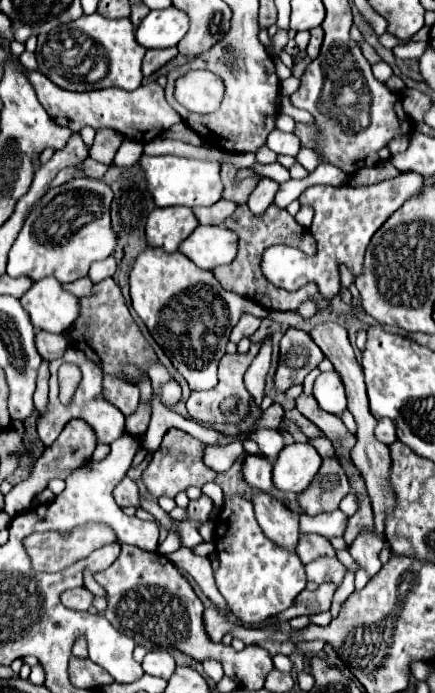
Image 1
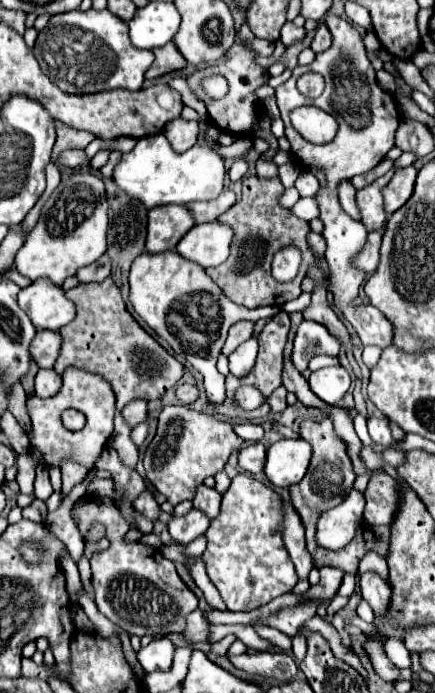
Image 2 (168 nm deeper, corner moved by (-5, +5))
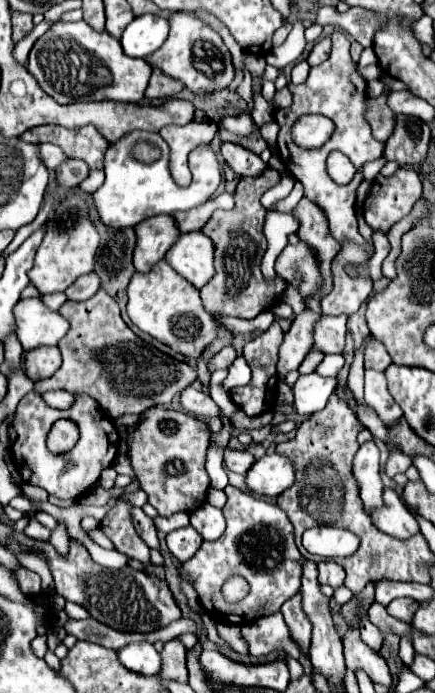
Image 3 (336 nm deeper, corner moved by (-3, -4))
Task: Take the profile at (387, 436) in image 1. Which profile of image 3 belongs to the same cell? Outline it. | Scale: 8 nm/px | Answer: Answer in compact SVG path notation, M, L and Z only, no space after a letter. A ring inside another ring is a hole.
M373 441L359 447L353 459L353 477L359 485L359 497L365 511L371 515L383 505L383 483L379 475L379 449Z

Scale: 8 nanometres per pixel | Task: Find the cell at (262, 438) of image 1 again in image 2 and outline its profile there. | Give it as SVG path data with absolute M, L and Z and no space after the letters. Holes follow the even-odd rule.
M245 422L245 424L235 424L235 434L239 438L243 438L245 442L259 442L265 434L263 426L261 424L251 424L251 422Z

